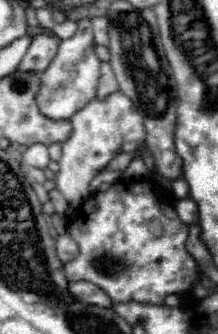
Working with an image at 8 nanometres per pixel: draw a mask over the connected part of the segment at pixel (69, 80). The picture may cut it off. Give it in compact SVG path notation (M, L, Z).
M83 18L77 22L77 32L71 38L59 42L59 50L53 62L41 74L41 86L35 98L41 114L51 120L69 120L75 112L79 112L85 104L89 104L95 98L99 78L101 78L101 60L95 54L91 20Z

